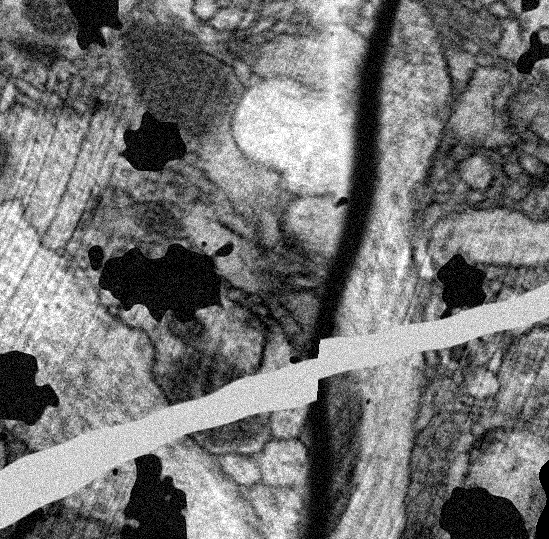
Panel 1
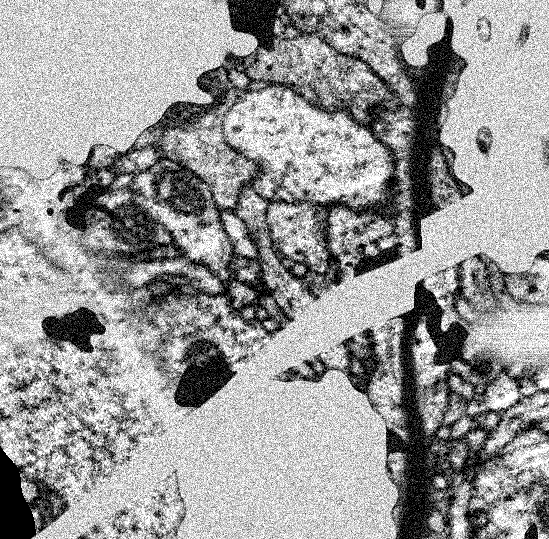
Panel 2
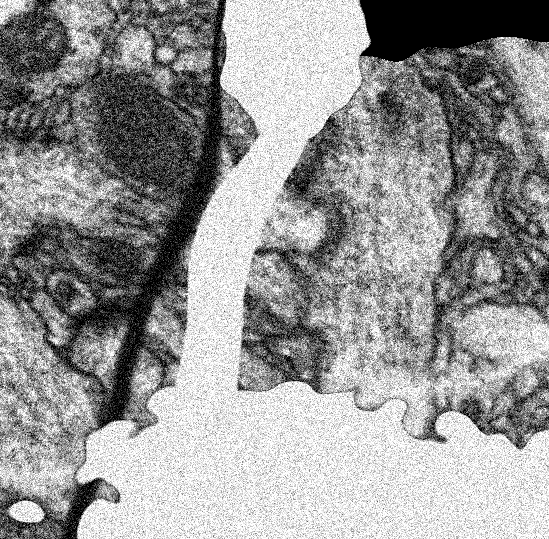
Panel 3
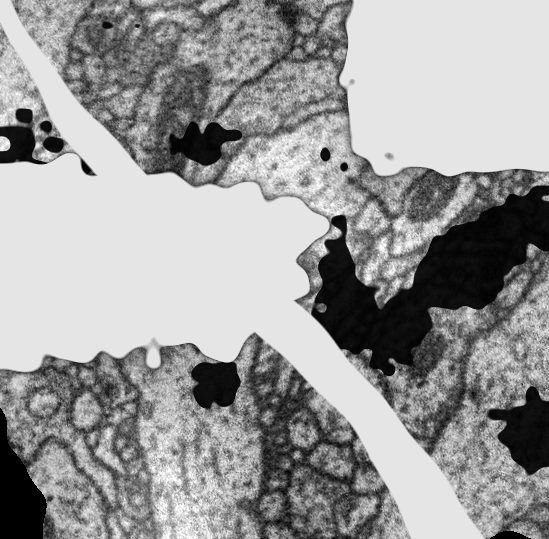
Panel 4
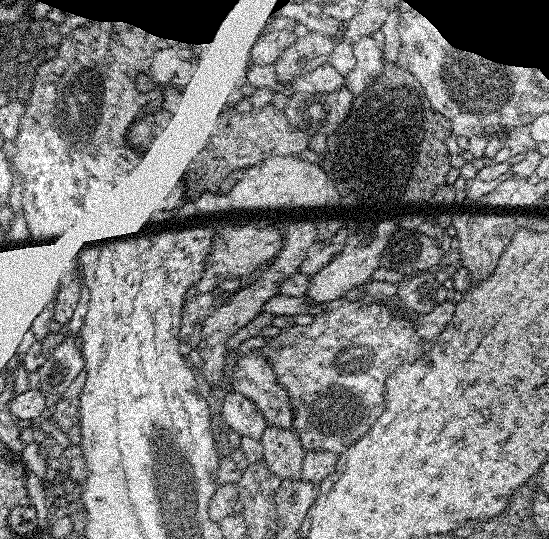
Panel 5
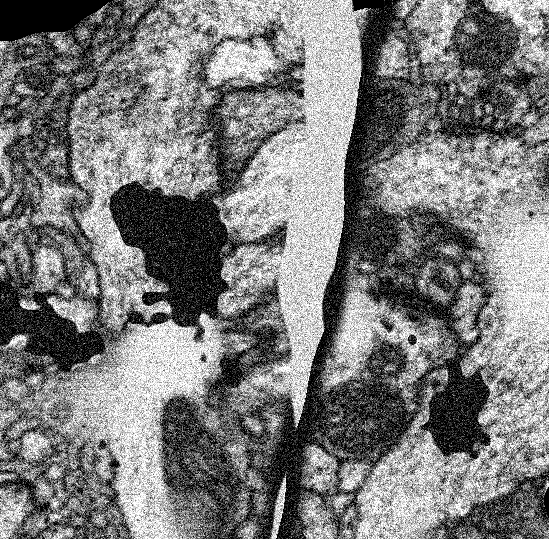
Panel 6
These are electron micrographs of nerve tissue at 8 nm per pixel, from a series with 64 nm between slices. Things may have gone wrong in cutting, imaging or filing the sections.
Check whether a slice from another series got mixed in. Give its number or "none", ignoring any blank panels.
none

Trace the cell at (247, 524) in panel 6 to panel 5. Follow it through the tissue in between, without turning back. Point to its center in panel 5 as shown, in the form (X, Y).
(223, 501)

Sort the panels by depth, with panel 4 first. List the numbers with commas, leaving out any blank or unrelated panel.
4, 2, 5, 1, 3, 6

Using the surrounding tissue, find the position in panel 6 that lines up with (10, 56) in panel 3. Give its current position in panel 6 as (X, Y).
(506, 53)

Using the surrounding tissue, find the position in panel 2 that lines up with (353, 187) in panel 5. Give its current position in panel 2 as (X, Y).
(206, 113)

